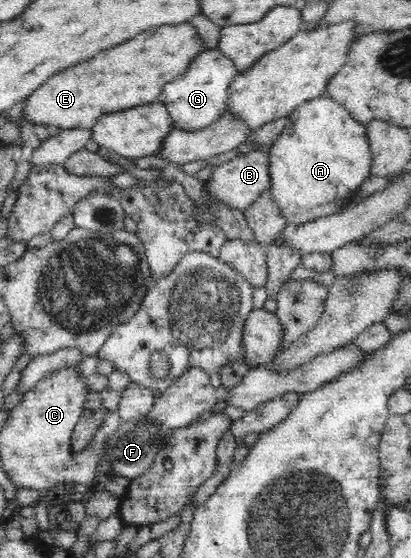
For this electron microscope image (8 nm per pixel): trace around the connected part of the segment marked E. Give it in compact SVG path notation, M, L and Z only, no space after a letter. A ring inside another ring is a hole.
M189 21L174 27L164 25L142 31L140 35L48 78L24 100L26 106L22 115L34 125L55 125L62 130L91 129L106 113L126 111L136 105L159 101L162 87L184 75L191 65L190 61L206 49L206 44Z

